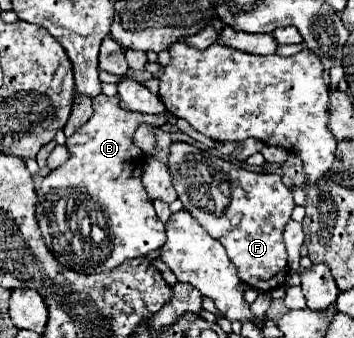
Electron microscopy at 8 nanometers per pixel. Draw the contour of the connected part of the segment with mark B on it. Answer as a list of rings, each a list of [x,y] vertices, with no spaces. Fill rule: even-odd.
[[[100,93],[94,99],[94,113],[90,121],[82,125],[72,137],[66,139],[70,159],[62,167],[54,169],[48,177],[44,177],[42,187],[38,189],[38,205],[36,205],[38,225],[48,249],[56,255],[56,259],[62,265],[86,275],[102,273],[102,271],[112,271],[126,259],[148,255],[150,251],[160,249],[164,245],[166,241],[164,223],[158,219],[152,201],[142,185],[142,167],[146,155],[134,145],[132,137],[140,125],[160,127],[170,116],[168,111],[157,116],[126,111],[118,105],[118,95],[106,97]]]

